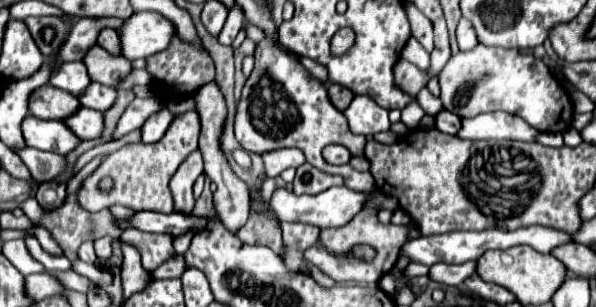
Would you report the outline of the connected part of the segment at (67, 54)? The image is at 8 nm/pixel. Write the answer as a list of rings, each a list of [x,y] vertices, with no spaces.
[[[80,19],[76,21],[74,29],[70,31],[66,43],[58,49],[58,57],[56,57],[56,65],[60,65],[62,61],[80,61],[84,57],[84,53],[96,43],[96,37],[100,33],[100,29],[104,27],[112,27],[118,29],[122,25],[120,19]]]

